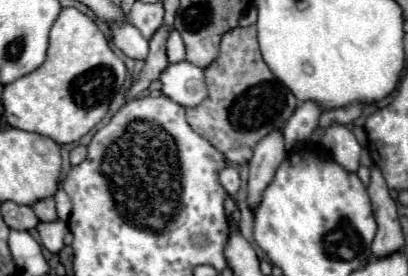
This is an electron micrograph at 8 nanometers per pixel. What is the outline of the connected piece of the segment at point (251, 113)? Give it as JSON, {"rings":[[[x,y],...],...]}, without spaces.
{"rings":[[[254,25],[236,27],[224,33],[220,53],[216,61],[204,69],[204,77],[208,97],[196,107],[186,107],[186,121],[198,135],[208,139],[228,163],[248,163],[254,145],[272,129],[282,127],[296,109],[296,97],[282,87],[264,63]]]}

